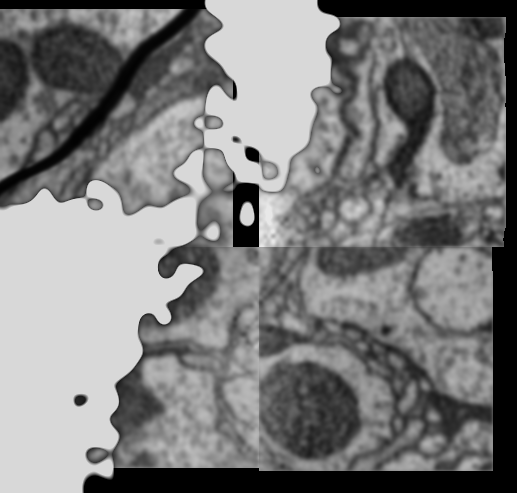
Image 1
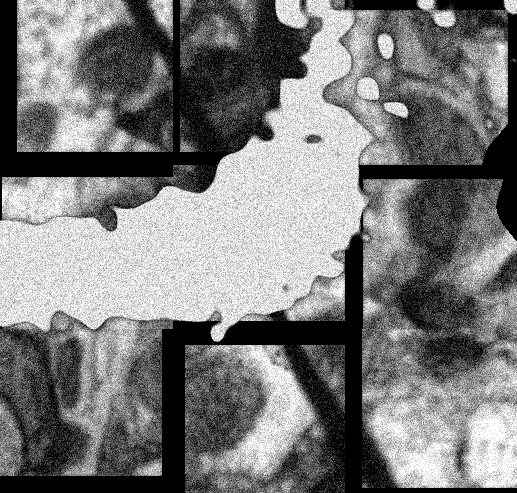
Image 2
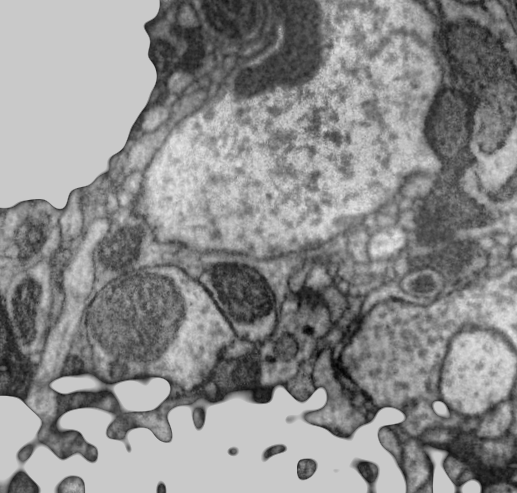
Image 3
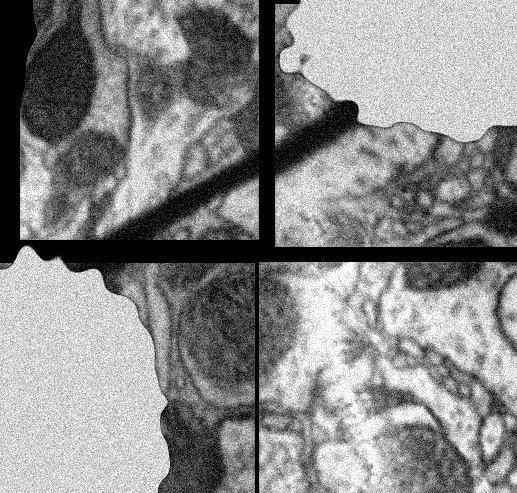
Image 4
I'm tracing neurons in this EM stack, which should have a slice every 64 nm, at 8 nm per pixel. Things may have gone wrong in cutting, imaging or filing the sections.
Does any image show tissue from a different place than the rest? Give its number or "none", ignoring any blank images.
none

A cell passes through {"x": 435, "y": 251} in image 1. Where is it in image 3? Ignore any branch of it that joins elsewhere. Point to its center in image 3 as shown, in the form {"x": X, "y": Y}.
{"x": 481, "y": 369}

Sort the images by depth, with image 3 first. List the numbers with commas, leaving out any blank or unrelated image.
3, 2, 4, 1

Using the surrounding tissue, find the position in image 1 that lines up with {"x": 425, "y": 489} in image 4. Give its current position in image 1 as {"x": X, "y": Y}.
{"x": 317, "y": 423}

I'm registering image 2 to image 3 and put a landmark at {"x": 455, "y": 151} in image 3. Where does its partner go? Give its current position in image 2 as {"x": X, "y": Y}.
{"x": 448, "y": 239}

